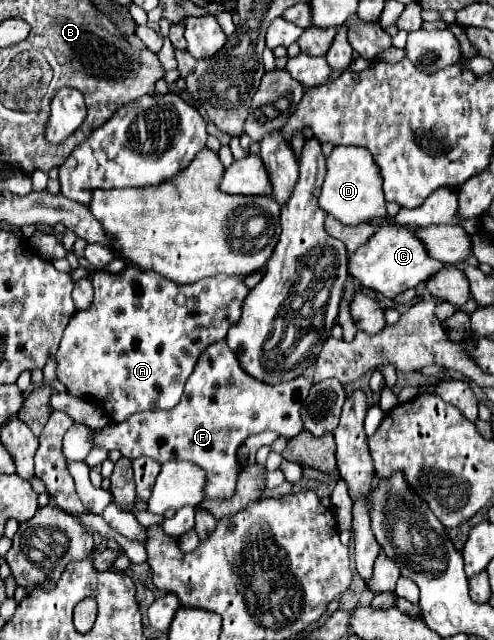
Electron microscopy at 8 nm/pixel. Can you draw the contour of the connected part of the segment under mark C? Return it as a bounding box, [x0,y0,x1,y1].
[349,224,443,298]

